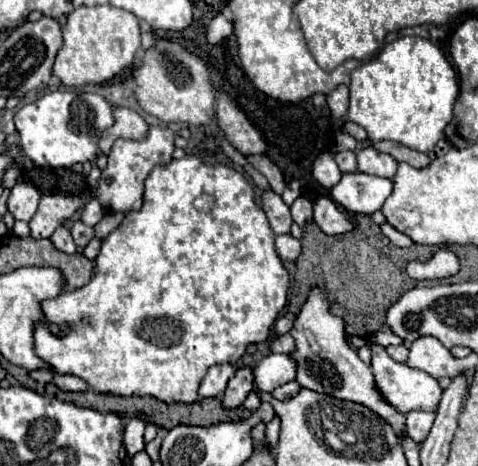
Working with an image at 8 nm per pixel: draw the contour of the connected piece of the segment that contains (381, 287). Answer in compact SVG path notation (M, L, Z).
M308 223L304 227L304 235L302 235L302 253L296 259L296 275L294 279L298 283L294 283L296 287L292 287L292 297L288 303L288 309L296 315L300 311L300 307L306 301L306 295L310 291L310 287L320 287L326 291L328 299L334 303L332 305L332 313L340 315L346 323L346 333L348 335L358 335L362 339L368 339L370 333L374 331L388 331L390 327L386 325L386 309L396 303L406 291L410 291L412 287L420 285L416 281L412 281L410 277L406 277L406 263L410 261L410 249L400 249L396 245L392 245L386 237L382 237L376 229L376 223L358 223L354 231L344 233L344 235L326 235L316 223Z

